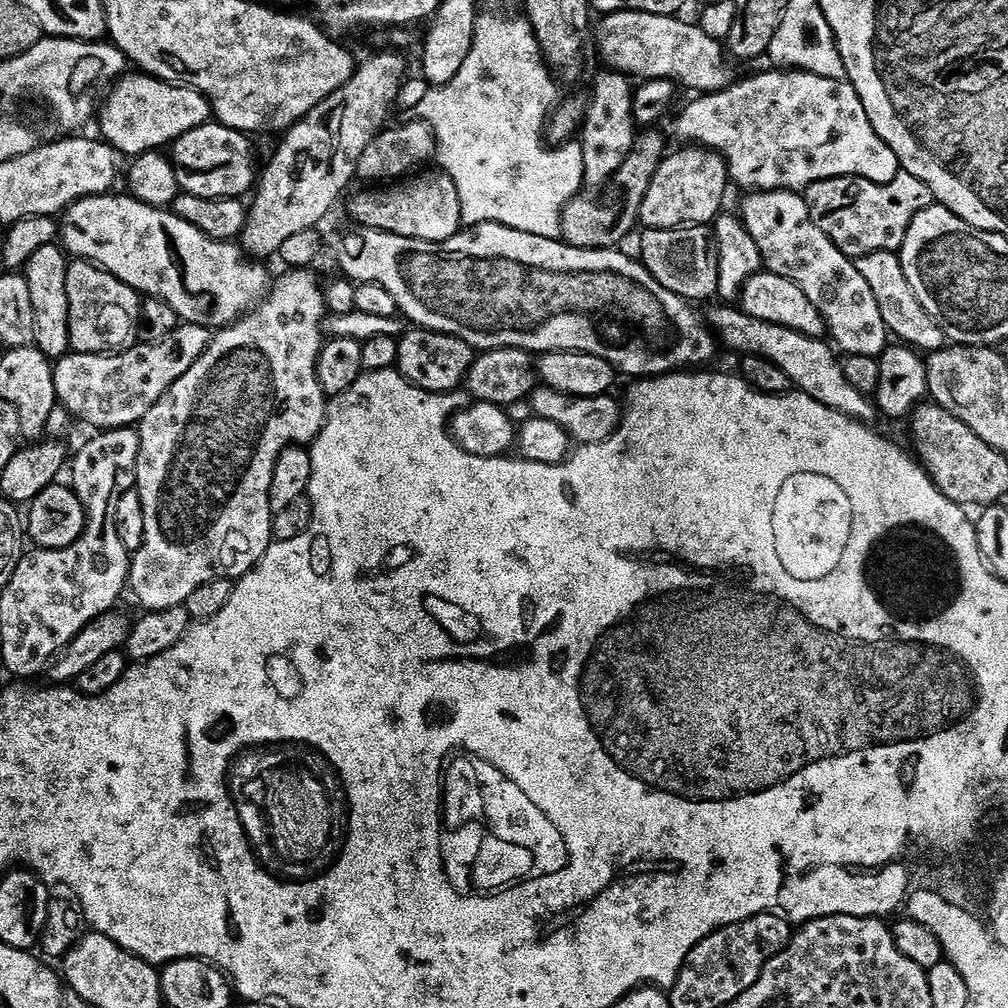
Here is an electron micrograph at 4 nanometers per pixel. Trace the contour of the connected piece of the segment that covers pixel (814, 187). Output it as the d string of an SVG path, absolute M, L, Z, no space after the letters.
M901 170L892 182L884 184L876 184L860 176L820 180L805 189L804 197L814 224L852 260L858 260L858 257L864 254L868 256L880 250L899 251L913 219L936 200L932 187L907 170Z

